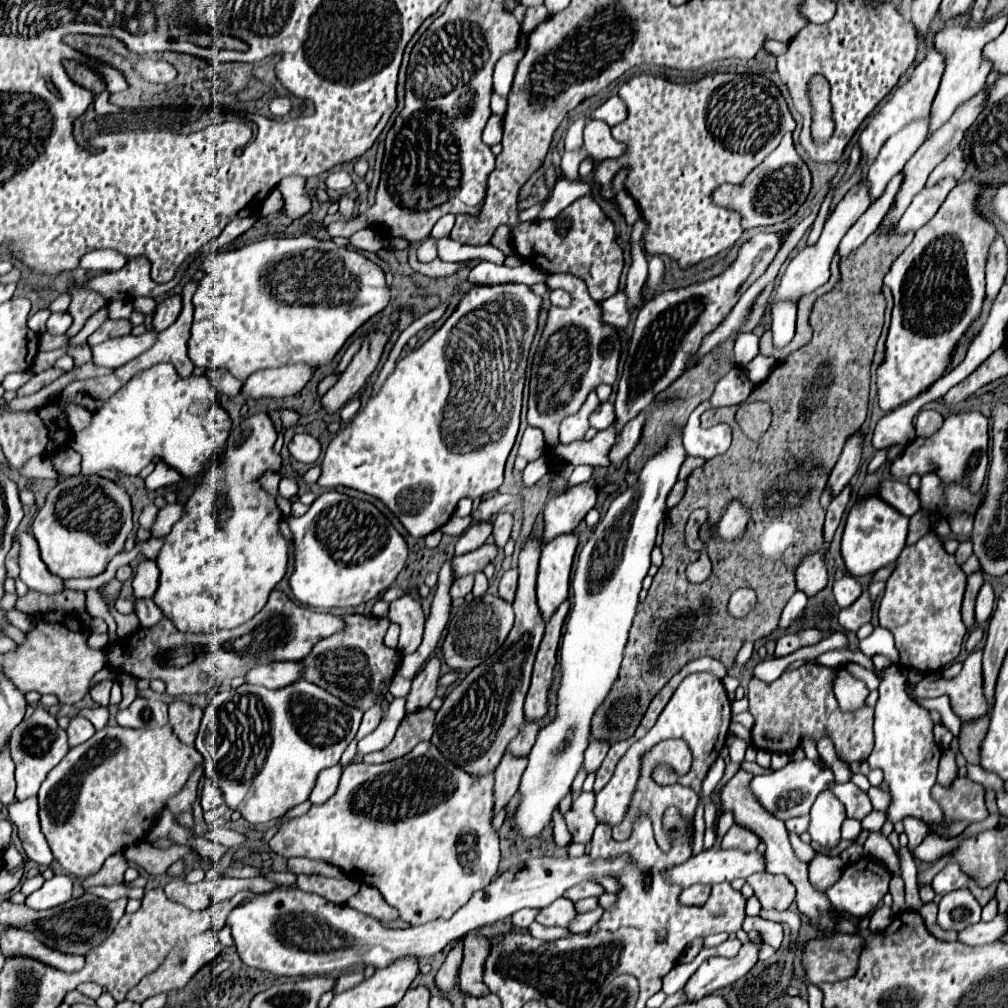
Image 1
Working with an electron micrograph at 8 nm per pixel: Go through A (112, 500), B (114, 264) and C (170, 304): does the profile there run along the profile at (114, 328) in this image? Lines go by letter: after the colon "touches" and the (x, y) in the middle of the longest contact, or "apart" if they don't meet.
A: apart
B: apart
C: apart

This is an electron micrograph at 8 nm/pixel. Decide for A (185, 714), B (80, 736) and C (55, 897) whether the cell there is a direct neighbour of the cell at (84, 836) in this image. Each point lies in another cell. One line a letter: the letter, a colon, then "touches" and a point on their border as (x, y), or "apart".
A: touches (177, 736)
B: touches (85, 741)
C: touches (68, 874)

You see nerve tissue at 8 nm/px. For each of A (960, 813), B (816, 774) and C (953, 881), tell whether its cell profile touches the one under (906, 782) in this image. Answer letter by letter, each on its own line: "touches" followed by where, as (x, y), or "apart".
A: touches (943, 811)
B: apart
C: apart

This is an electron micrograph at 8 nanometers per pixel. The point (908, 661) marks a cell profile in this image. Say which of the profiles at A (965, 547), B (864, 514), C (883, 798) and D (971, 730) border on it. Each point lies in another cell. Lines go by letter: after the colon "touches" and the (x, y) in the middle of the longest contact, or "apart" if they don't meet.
A: touches (956, 560)
B: touches (900, 554)
C: apart
D: apart

